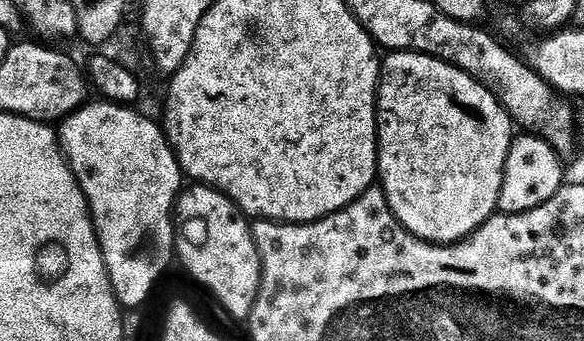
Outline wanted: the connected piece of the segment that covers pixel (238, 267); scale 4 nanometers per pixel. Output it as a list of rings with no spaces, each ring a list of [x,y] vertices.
[[[201,184],[188,188],[188,198],[177,200],[176,210],[184,210],[186,218],[186,222],[176,220],[176,254],[186,265],[185,273],[192,277],[198,274],[198,278],[202,278],[202,288],[211,290],[232,317],[249,319],[260,292],[262,261],[247,215],[227,194]]]

